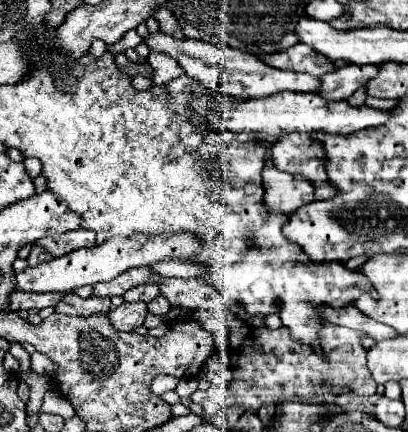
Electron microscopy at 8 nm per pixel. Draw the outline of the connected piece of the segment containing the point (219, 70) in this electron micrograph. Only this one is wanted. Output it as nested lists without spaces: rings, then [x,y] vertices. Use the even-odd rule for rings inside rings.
[[[152,33],[144,41],[150,49],[168,53],[174,57],[186,71],[188,77],[202,83],[206,89],[222,95],[232,97],[266,97],[278,91],[304,91],[304,93],[316,93],[320,87],[320,81],[312,75],[304,73],[290,73],[290,71],[278,71],[268,65],[264,65],[256,55],[240,49],[222,49],[214,43],[198,41],[198,39],[176,39],[172,35],[164,33]]]

